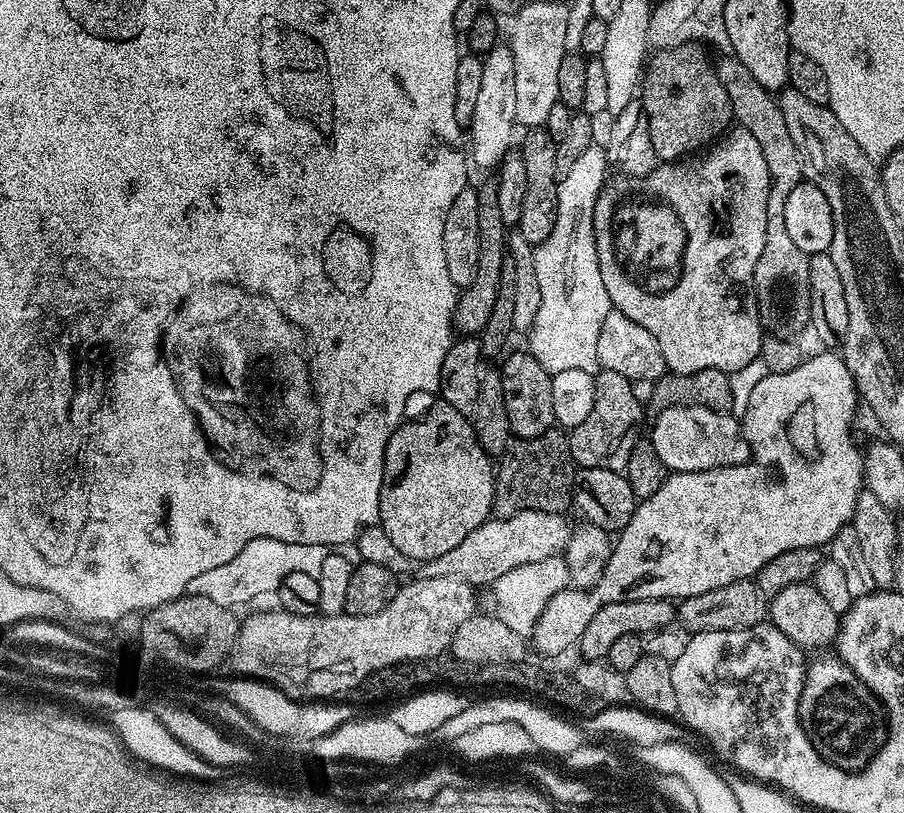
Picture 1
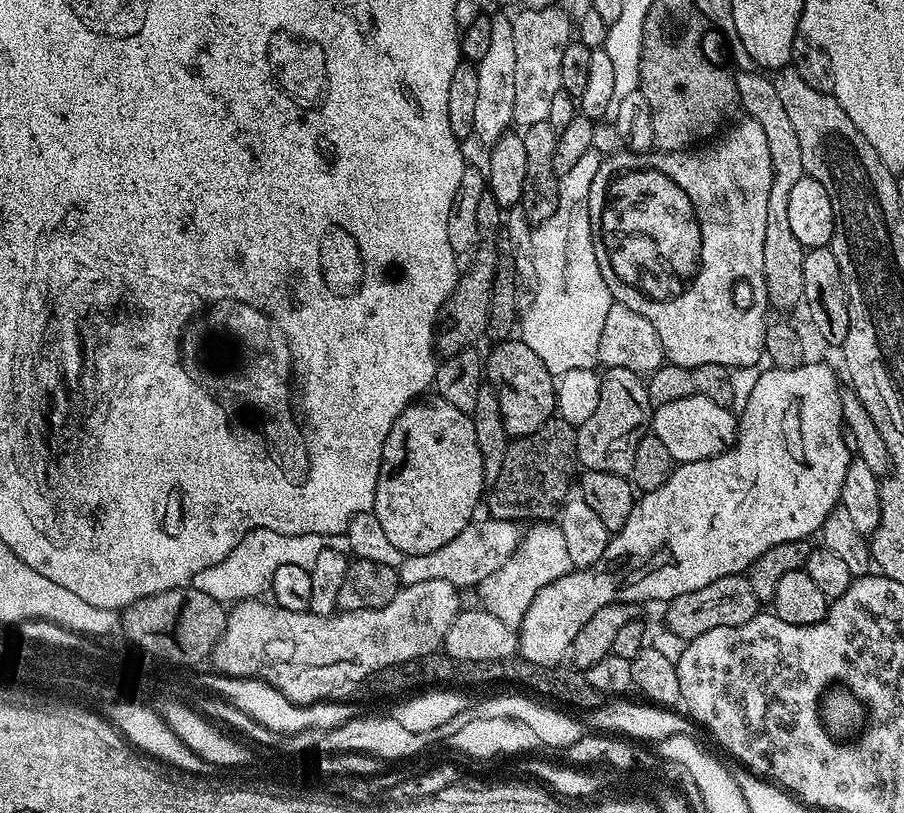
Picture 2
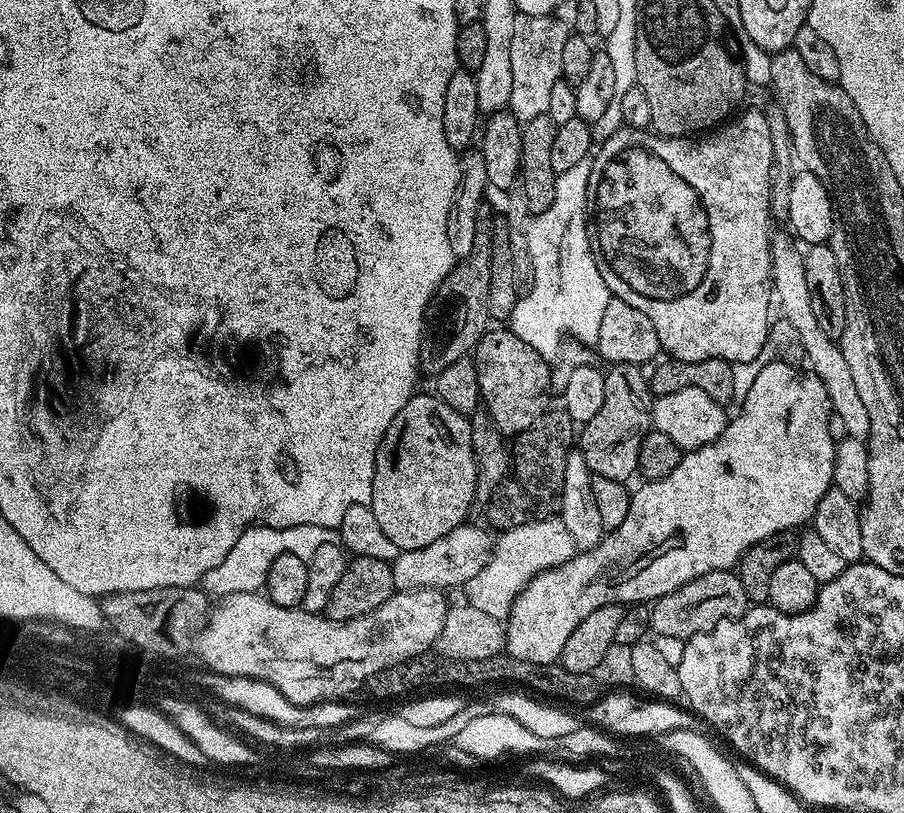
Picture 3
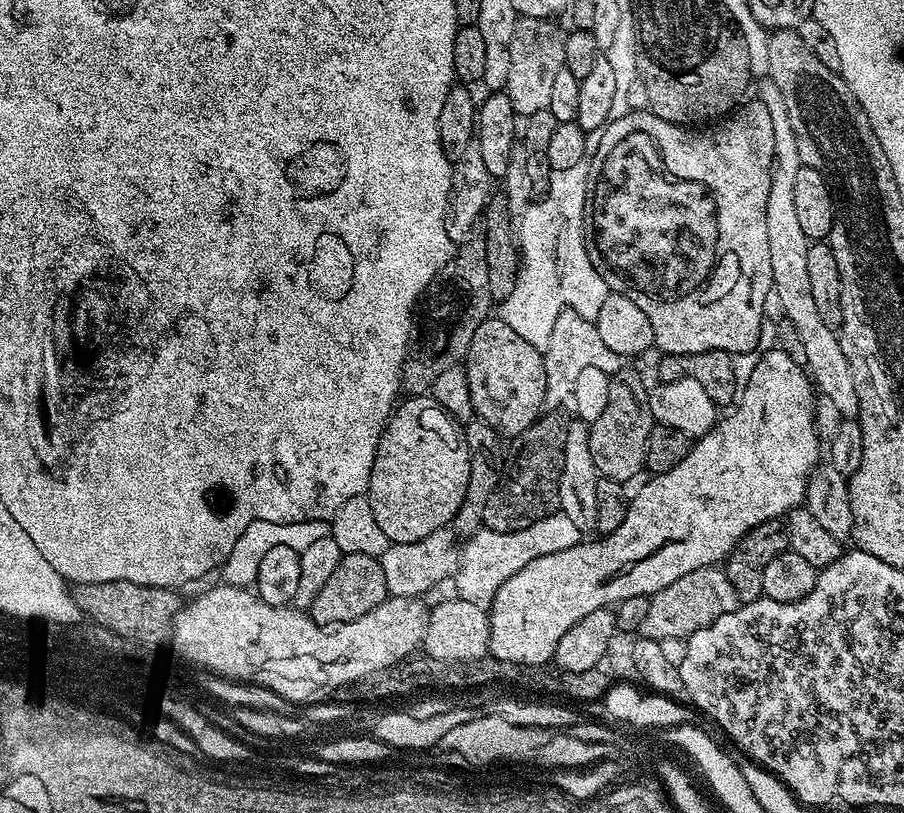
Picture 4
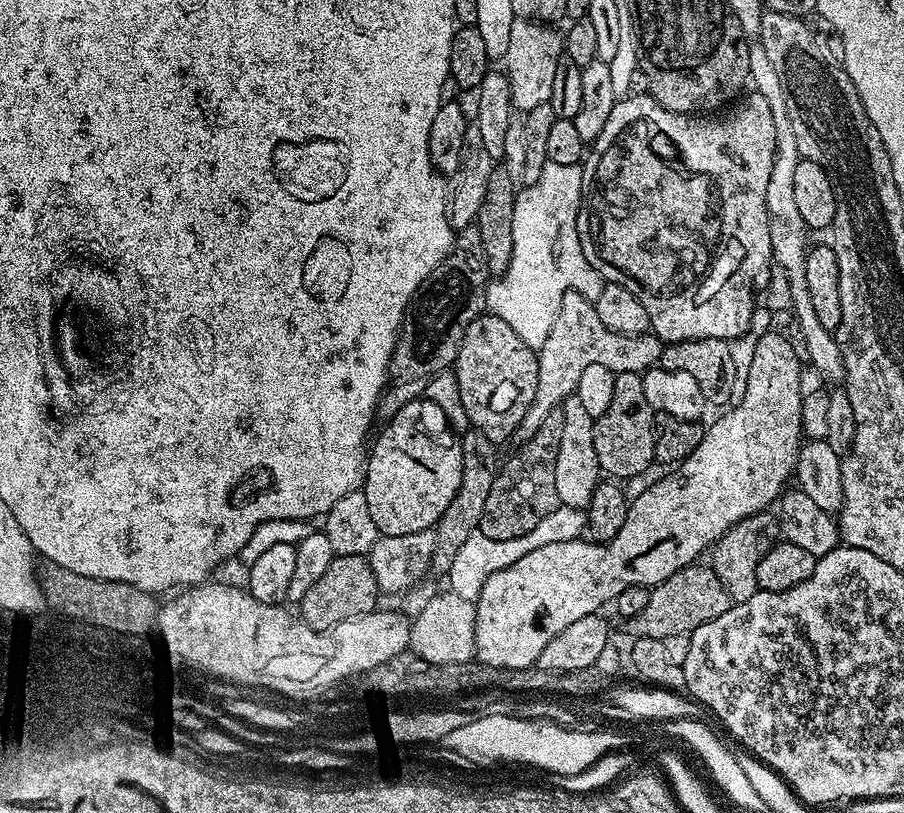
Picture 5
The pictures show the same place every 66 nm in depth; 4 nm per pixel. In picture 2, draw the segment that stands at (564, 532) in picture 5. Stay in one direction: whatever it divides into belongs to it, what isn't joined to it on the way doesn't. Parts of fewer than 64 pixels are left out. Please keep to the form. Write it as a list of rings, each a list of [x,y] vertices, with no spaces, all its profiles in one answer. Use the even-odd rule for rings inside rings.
[[[536,522],[532,528],[520,537],[520,544],[516,547],[516,553],[508,559],[506,566],[500,570],[494,570],[490,578],[486,578],[478,586],[480,592],[479,603],[485,612],[494,614],[494,618],[506,622],[506,626],[519,629],[526,610],[530,610],[530,602],[550,582],[562,578],[573,571],[570,562],[570,554],[566,554],[566,538],[562,538],[562,530],[552,522]]]

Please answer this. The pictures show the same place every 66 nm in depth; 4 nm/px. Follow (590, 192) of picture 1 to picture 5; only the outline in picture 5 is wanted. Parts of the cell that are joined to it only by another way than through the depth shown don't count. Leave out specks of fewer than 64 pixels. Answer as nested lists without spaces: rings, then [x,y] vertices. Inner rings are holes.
[[[547,163],[538,179],[527,185],[528,192],[536,196],[541,192],[544,197],[535,200],[527,196],[524,190],[517,191],[516,205],[514,206],[514,254],[510,254],[510,266],[503,276],[493,279],[488,285],[488,299],[486,308],[491,315],[502,318],[526,346],[539,350],[550,334],[550,326],[554,326],[554,318],[558,314],[558,306],[568,292],[580,292],[590,301],[595,302],[598,294],[604,288],[605,281],[586,262],[586,254],[582,254],[582,246],[578,238],[578,214],[580,213],[580,195],[582,194],[583,167],[558,166]]]

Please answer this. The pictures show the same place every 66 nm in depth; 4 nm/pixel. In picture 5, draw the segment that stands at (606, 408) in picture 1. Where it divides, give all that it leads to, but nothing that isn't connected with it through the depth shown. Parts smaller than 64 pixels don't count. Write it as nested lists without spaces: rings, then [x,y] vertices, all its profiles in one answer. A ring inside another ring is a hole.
[[[617,372],[614,378],[614,395],[606,414],[595,417],[594,454],[598,454],[601,473],[625,482],[631,476],[640,476],[656,460],[657,417],[650,402],[646,402],[644,377],[638,372]]]

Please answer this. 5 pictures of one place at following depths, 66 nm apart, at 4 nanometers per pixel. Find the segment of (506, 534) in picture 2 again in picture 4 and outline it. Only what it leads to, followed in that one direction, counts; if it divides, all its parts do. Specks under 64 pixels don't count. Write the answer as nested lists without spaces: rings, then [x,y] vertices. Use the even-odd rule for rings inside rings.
[[[451,527],[434,530],[418,542],[389,544],[387,550],[378,557],[382,566],[382,575],[386,578],[386,590],[389,597],[420,598],[443,580],[451,581],[460,565],[461,545]]]

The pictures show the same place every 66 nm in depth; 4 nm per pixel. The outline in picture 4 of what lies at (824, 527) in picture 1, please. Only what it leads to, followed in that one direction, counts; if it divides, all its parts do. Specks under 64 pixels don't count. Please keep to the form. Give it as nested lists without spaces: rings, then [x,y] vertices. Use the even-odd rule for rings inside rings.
[[[773,346],[764,357],[760,356],[755,361],[749,381],[746,382],[745,392],[738,396],[731,409],[733,412],[725,420],[724,417],[717,419],[715,426],[689,447],[686,458],[682,458],[682,462],[678,462],[678,466],[674,466],[674,470],[655,473],[648,478],[652,480],[646,481],[636,493],[631,493],[626,518],[622,518],[622,526],[618,526],[618,530],[596,538],[600,540],[588,540],[585,544],[584,541],[577,542],[566,550],[558,550],[554,554],[542,554],[542,558],[534,558],[534,562],[522,566],[522,570],[518,570],[518,574],[514,574],[514,578],[506,578],[506,582],[502,582],[502,586],[494,594],[492,603],[487,609],[488,625],[490,626],[488,655],[502,662],[547,665],[552,660],[554,650],[558,646],[558,638],[562,638],[562,634],[566,634],[566,630],[570,630],[570,626],[574,626],[574,622],[586,618],[586,614],[594,614],[594,610],[612,608],[626,598],[638,598],[639,596],[651,598],[658,590],[670,586],[670,582],[678,582],[678,578],[682,578],[682,574],[690,574],[690,570],[719,565],[721,562],[727,561],[728,555],[734,550],[736,543],[750,530],[754,530],[754,526],[765,524],[768,520],[780,520],[787,517],[788,513],[793,512],[795,508],[801,507],[805,503],[808,479],[822,460],[820,459],[820,454],[822,458],[822,443],[815,426],[817,397],[805,365],[796,364],[781,347]]]

